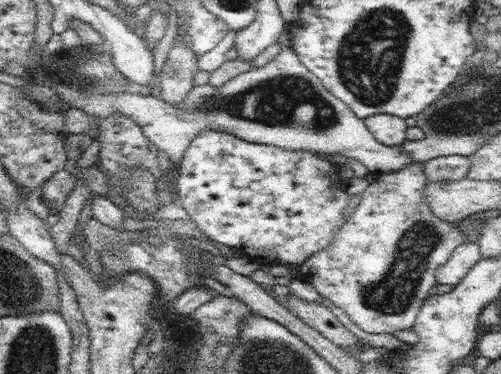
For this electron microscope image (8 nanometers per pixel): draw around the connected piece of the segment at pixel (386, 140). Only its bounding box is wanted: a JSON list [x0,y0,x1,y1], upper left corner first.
[363,114,407,146]

